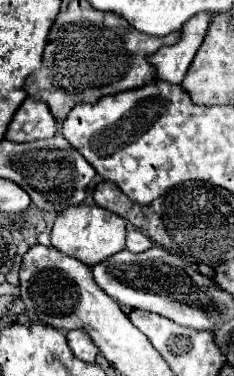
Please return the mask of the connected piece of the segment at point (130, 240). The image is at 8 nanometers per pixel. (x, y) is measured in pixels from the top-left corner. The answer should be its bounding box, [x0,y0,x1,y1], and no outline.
[126,231,154,253]

